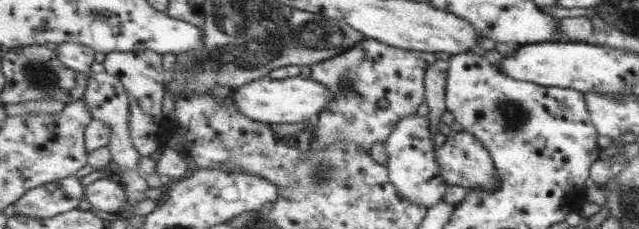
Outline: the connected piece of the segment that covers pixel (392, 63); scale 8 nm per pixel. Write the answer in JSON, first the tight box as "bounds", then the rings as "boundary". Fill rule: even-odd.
{"bounds":[310,39,436,152],"boundary":[[[364,39],[362,43],[348,48],[342,54],[312,66],[310,78],[330,88],[334,93],[334,100],[332,100],[332,106],[328,106],[324,114],[320,114],[320,124],[316,126],[316,134],[310,139],[311,146],[316,150],[324,150],[337,140],[349,140],[370,152],[369,148],[372,148],[376,142],[386,142],[400,120],[416,114],[420,104],[425,102],[425,76],[436,61],[436,56],[431,52],[404,50],[388,46],[384,42]]]}

